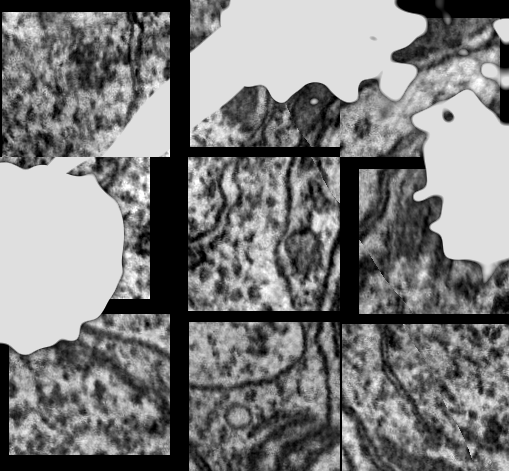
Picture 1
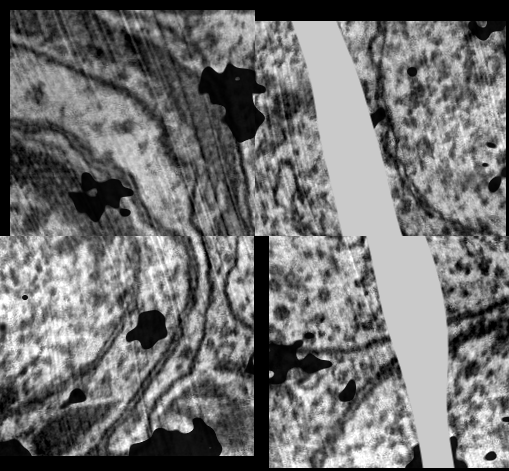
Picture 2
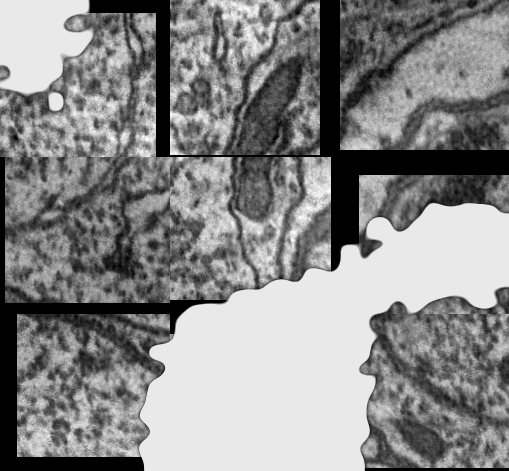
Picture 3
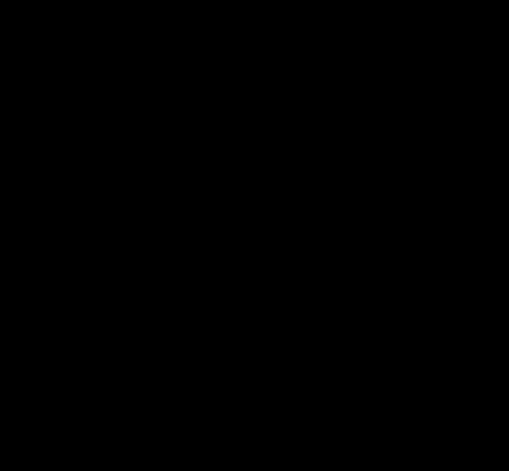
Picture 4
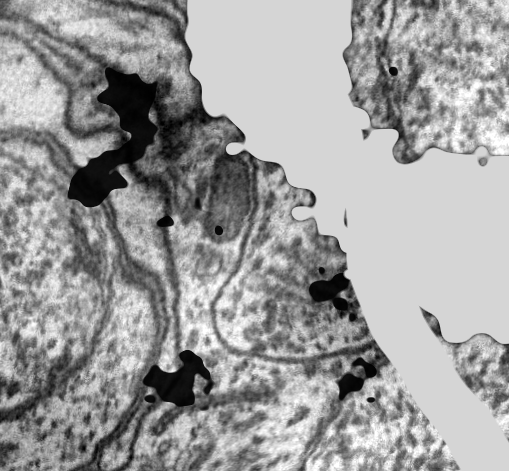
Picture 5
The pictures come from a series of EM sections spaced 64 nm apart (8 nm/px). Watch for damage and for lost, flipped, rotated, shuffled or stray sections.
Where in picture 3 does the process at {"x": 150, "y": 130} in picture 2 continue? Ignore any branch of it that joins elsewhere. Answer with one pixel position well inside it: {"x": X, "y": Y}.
{"x": 495, "y": 53}

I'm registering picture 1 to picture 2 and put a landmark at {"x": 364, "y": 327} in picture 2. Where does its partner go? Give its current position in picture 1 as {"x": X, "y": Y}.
{"x": 162, "y": 336}

